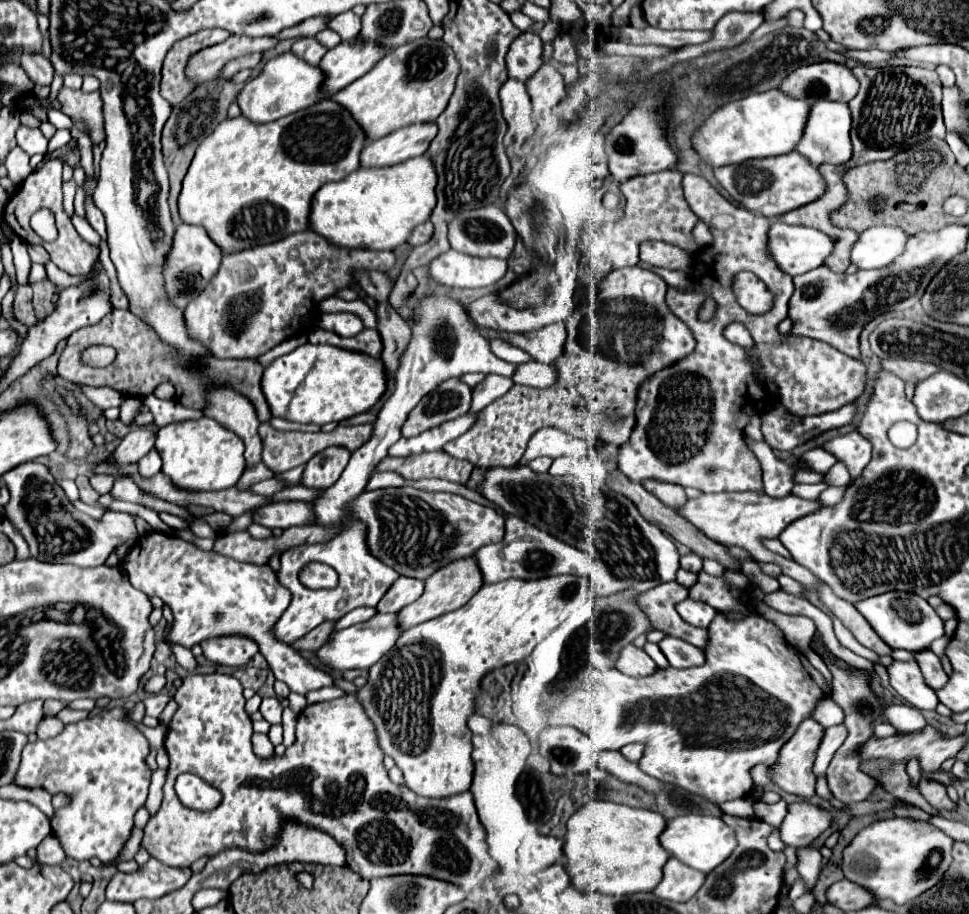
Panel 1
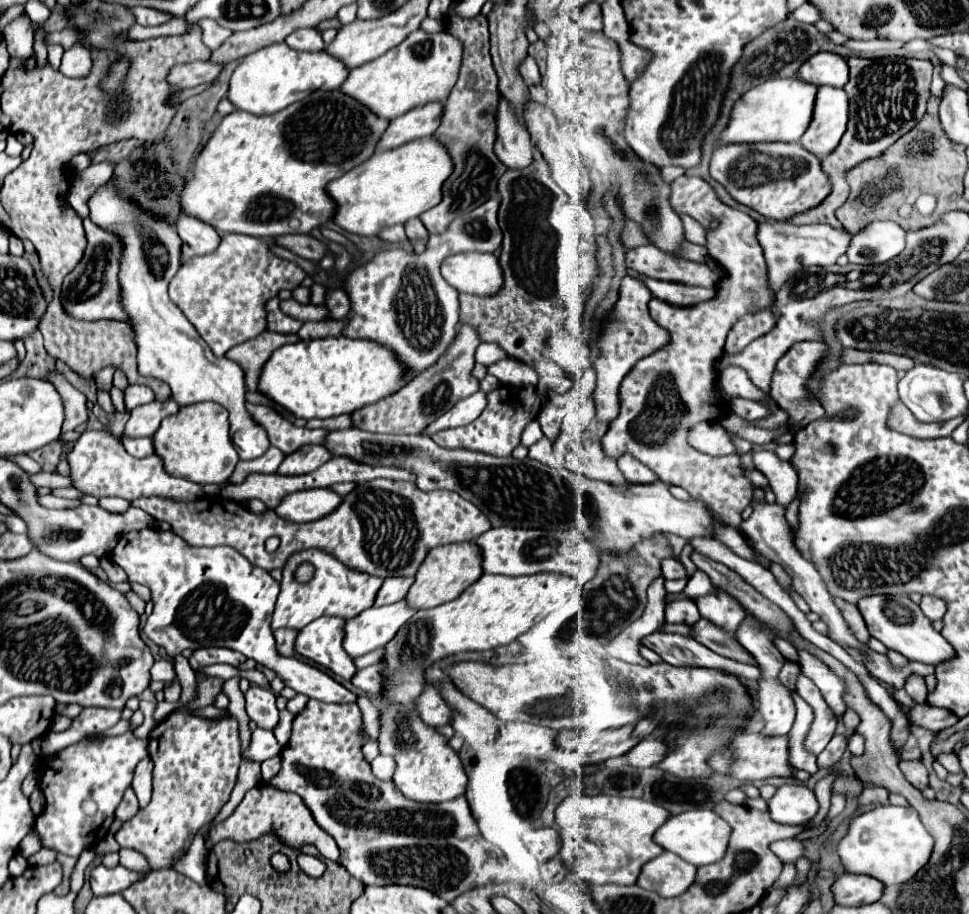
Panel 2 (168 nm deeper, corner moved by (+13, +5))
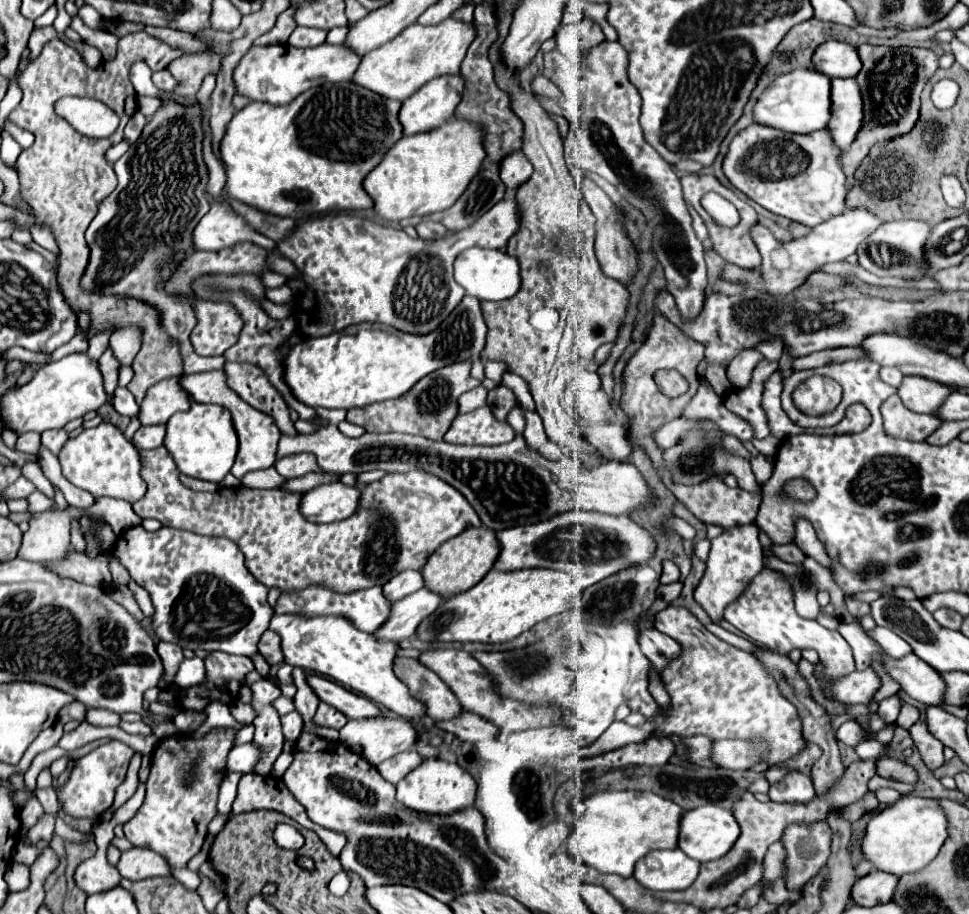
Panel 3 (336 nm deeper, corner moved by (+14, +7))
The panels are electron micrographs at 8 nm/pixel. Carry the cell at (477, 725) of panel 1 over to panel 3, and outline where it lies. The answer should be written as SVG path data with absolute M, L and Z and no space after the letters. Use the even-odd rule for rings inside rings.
M274 615L270 621L270 629L282 637L284 661L292 667L302 667L306 671L316 671L330 679L336 679L340 681L340 685L354 689L376 703L382 703L400 717L420 719L426 715L424 701L412 697L408 693L408 687L398 681L392 671L392 661L398 649L396 643L376 641L372 639L372 635L358 631L348 619L334 615L312 619Z

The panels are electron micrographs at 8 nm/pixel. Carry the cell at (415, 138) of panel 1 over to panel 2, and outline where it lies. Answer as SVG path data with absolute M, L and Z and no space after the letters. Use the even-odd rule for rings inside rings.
M427 103L423 107L407 111L405 115L399 115L383 133L377 149L395 149L403 143L431 137L441 123L441 115L443 103Z

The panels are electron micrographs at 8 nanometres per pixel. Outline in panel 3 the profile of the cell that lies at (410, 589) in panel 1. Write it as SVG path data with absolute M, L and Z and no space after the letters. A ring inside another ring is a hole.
M402 571L384 585L384 597L388 601L398 601L422 587L424 587L424 579L420 571Z

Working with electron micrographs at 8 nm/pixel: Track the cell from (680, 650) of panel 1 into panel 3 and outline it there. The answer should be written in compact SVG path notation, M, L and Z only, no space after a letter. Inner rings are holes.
M655 628L641 631L638 643L640 643L642 653L652 661L652 665L658 673L682 655L682 647L678 645L678 641L674 641L670 636Z

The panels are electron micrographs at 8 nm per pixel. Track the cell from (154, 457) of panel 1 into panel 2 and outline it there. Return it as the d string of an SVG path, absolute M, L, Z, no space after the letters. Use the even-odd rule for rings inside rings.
M123 435L123 437L121 437L121 443L123 443L125 451L127 451L129 455L133 455L133 457L149 457L149 455L155 453L155 451L153 451L153 441L151 441L151 437L137 437L137 439L133 439L133 437Z

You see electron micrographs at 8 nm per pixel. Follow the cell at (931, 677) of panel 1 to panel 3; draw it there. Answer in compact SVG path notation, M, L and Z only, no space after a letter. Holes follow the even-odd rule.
M896 693L896 695L892 695L892 697L888 697L888 699L884 699L884 701L880 703L878 713L880 713L880 717L882 717L886 723L892 723L892 721L898 719L900 709L902 709L902 699L900 699L900 695Z

